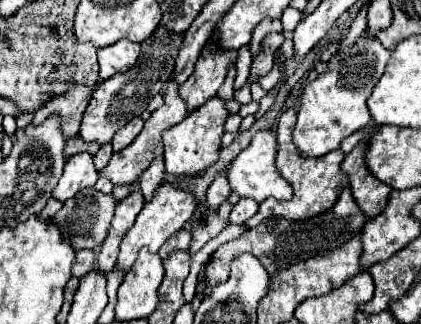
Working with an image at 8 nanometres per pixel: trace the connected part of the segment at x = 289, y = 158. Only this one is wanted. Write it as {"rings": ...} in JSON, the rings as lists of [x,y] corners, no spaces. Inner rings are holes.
{"rings":[[[287,109],[277,125],[277,141],[279,141],[279,153],[277,153],[277,167],[281,171],[281,175],[293,185],[295,193],[291,201],[277,201],[277,199],[265,199],[259,205],[259,213],[255,213],[255,217],[251,217],[249,223],[245,223],[247,227],[259,225],[263,223],[265,215],[281,215],[285,219],[309,219],[317,213],[325,213],[329,211],[337,197],[341,195],[341,191],[347,187],[349,179],[341,169],[341,161],[345,157],[345,153],[341,149],[327,153],[325,157],[305,157],[301,155],[295,145],[293,145],[293,127],[295,127],[295,119],[297,119],[297,111],[295,109]]]}

